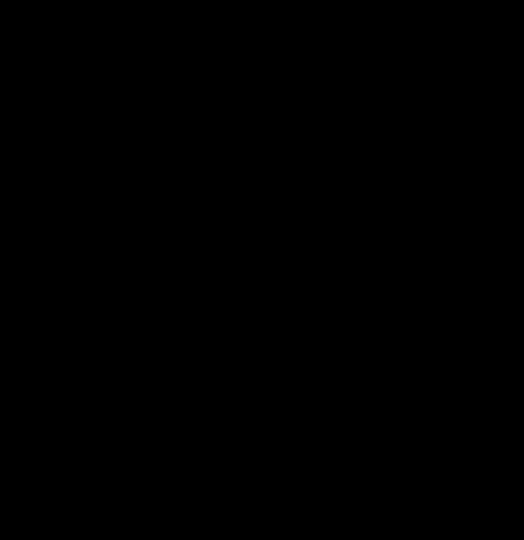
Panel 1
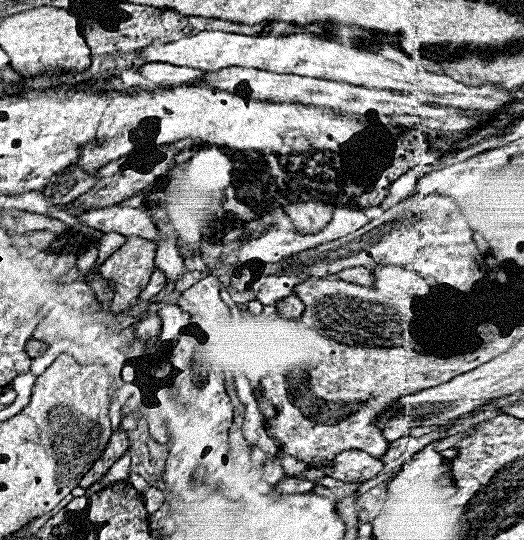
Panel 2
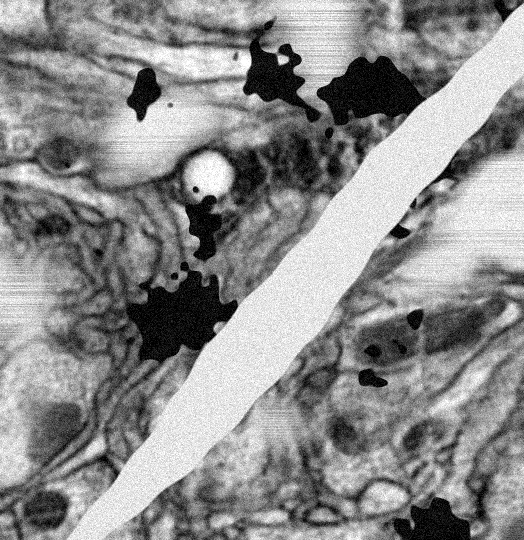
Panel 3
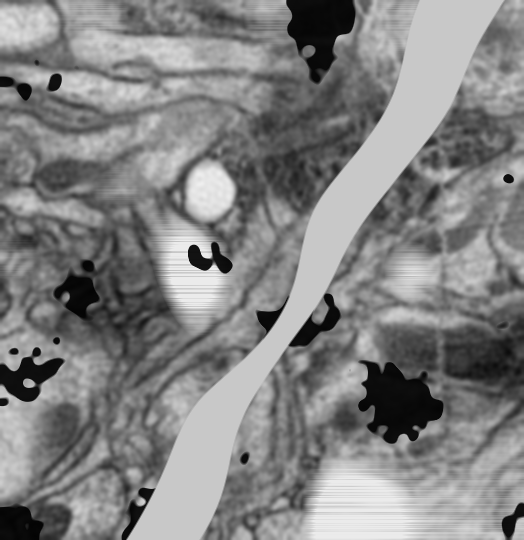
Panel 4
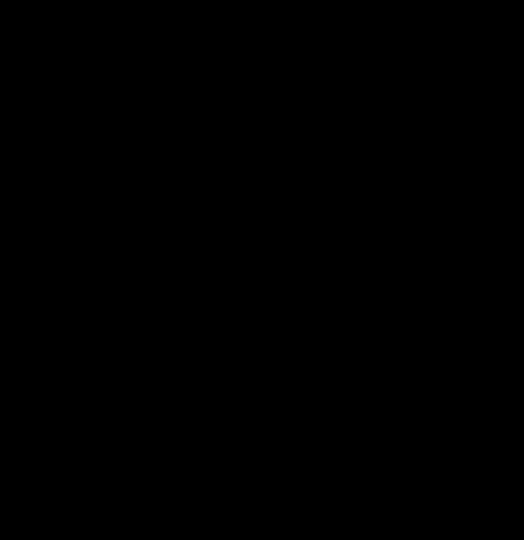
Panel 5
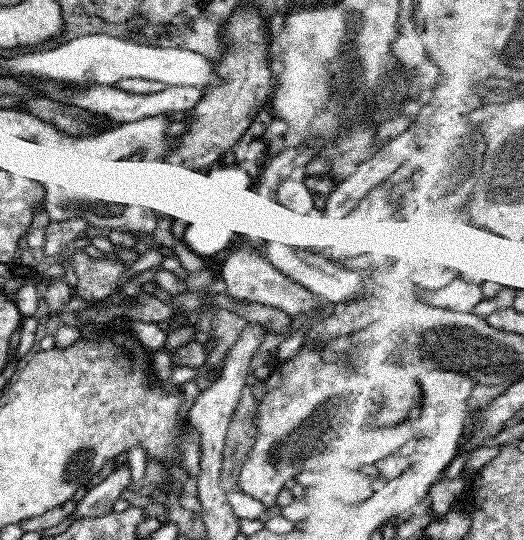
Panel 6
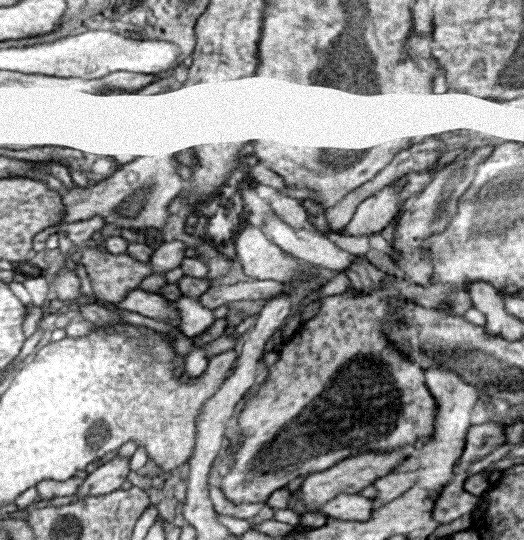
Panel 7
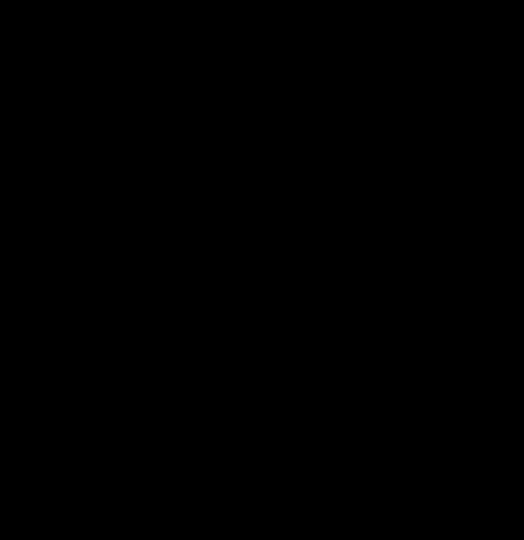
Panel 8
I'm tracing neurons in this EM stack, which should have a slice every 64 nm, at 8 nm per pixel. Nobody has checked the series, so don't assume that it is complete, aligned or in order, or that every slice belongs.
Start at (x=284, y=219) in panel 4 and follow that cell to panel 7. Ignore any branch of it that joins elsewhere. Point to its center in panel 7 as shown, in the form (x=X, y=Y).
(x=289, y=210)

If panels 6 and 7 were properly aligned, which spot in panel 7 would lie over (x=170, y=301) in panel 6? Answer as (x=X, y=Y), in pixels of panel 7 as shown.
(x=190, y=302)

